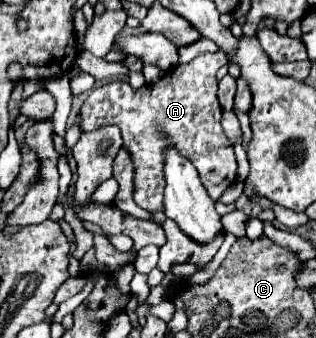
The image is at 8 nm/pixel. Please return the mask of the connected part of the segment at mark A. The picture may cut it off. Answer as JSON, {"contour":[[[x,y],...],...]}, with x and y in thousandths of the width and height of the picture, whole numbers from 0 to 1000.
{"contour":[[[652,157],[601,180],[595,192],[563,192],[525,210],[506,240],[418,269],[392,240],[361,240],[297,263],[253,322],[253,376],[259,388],[297,388],[310,376],[367,370],[386,388],[392,435],[411,447],[430,524],[424,524],[424,595],[475,624],[513,624],[513,476],[519,435],[551,435],[576,464],[595,464],[601,482],[633,512],[639,547],[677,595],[747,536],[747,464],[734,423],[722,417],[696,370],[696,305],[690,305],[690,246],[684,210],[722,192],[715,157]]]}

